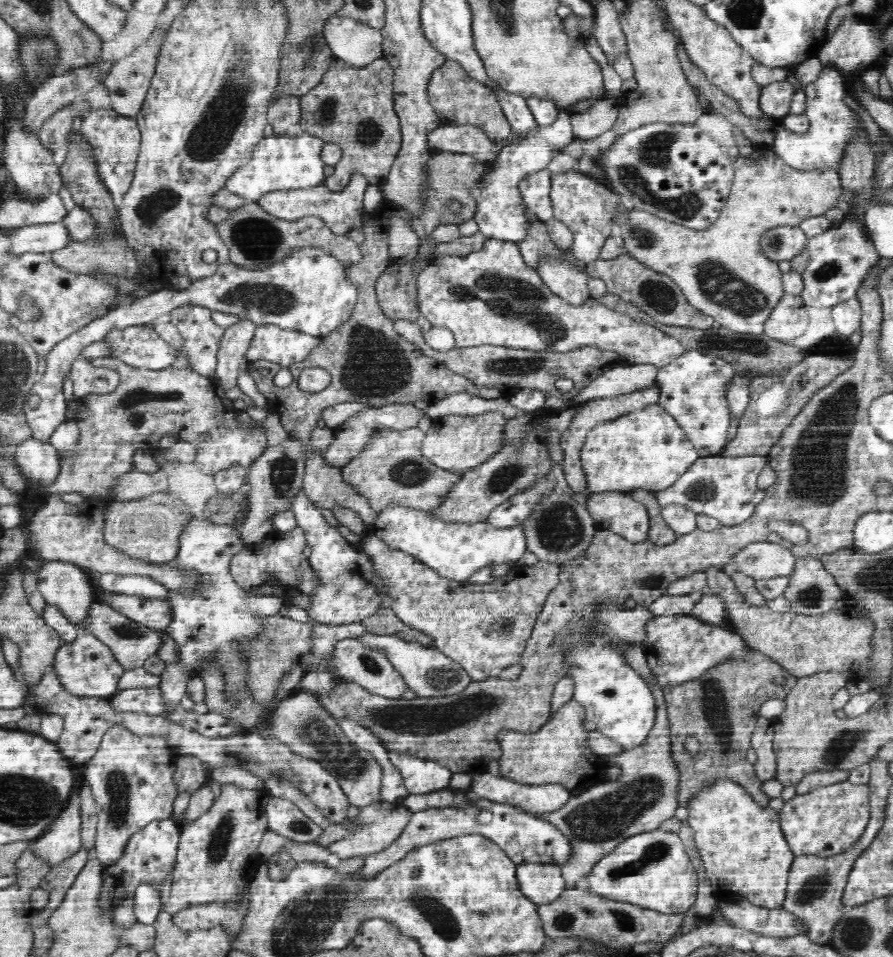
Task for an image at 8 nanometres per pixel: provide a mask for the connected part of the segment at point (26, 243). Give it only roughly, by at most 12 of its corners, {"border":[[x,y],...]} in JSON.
{"border":[[62,220],[6,234],[8,254],[53,253],[69,242]]}

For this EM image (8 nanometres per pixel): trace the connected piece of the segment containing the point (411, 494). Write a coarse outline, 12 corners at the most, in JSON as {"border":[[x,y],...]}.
{"border":[[417,427],[374,433],[341,468],[377,513],[440,506],[462,474]]}

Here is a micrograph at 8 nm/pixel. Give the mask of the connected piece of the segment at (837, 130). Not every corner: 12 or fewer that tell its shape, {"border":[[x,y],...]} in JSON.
{"border":[[824,64],[804,88],[809,127],[782,125],[772,150],[792,168],[836,168],[858,128],[846,76]]}

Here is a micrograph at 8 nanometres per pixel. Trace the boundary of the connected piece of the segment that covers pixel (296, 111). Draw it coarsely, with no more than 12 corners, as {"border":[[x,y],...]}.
{"border":[[276,99],[267,108],[267,121],[284,135],[301,119],[300,99]]}

